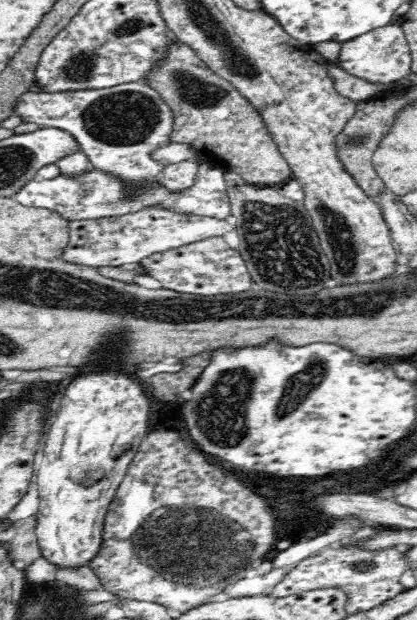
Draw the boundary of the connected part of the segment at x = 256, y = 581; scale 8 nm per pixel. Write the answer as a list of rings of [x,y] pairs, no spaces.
[[[295,566],[285,568],[274,568],[264,575],[251,574],[234,582],[226,584],[225,592],[221,598],[241,598],[247,596],[267,595],[273,592],[272,588],[283,580]]]

